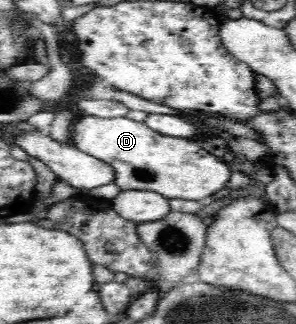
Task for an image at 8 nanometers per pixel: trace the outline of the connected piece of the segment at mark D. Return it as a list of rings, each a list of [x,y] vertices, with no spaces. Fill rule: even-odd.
[[[89,116],[79,119],[72,127],[72,141],[77,149],[92,155],[109,164],[115,169],[113,184],[122,191],[141,190],[157,191],[167,199],[203,199],[207,195],[213,195],[215,191],[223,189],[227,179],[231,177],[231,171],[217,156],[203,150],[197,144],[197,138],[173,137],[163,135],[145,125],[145,122],[137,122],[125,117],[103,119]]]

